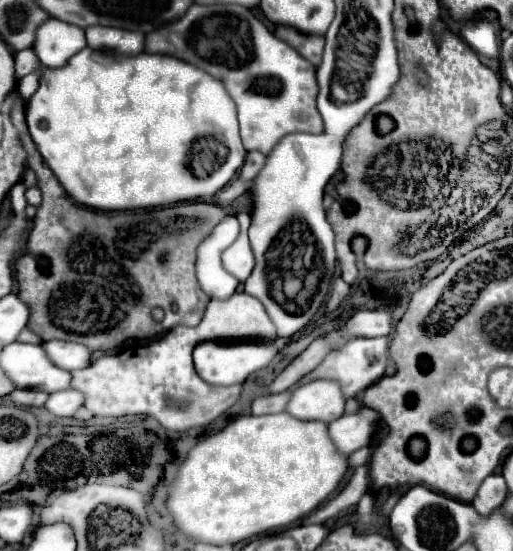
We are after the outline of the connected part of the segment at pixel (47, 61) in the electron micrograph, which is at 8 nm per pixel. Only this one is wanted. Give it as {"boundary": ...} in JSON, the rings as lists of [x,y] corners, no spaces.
{"boundary":[[[49,18],[35,32],[33,50],[41,68],[61,68],[75,52],[83,50],[85,32],[71,24]]]}

